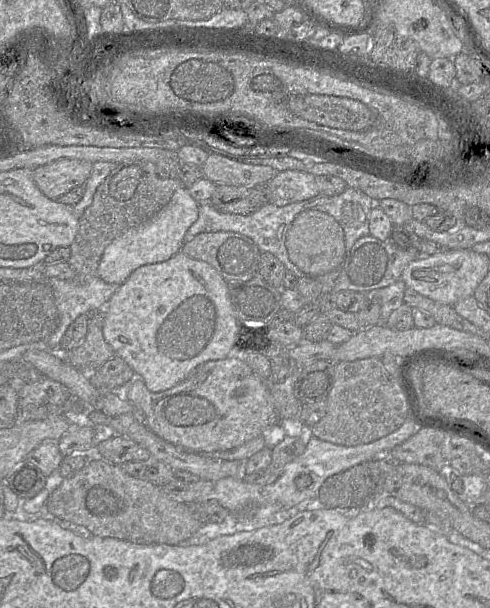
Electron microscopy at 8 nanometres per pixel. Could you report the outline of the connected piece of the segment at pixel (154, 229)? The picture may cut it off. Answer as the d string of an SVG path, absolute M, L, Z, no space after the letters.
M185 187L177 189L169 203L147 221L113 240L101 257L98 276L106 283L121 285L140 266L164 262L181 251L184 236L199 215L199 203Z

